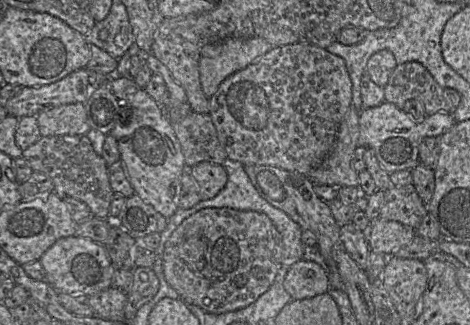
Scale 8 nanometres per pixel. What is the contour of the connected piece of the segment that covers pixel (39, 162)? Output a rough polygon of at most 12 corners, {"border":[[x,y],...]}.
{"border":[[87,135],[41,136],[23,151],[60,198],[108,219],[108,165]]}

